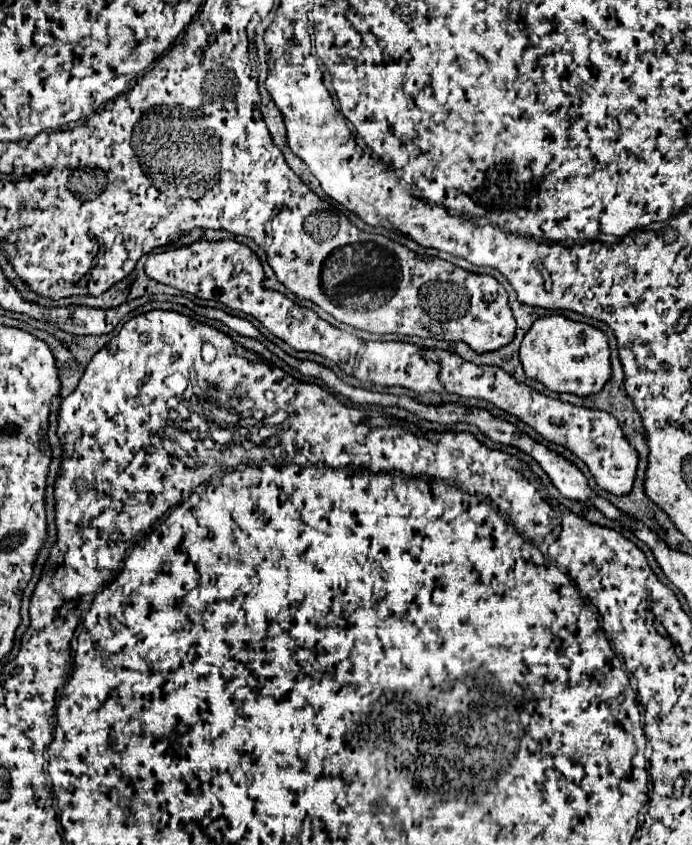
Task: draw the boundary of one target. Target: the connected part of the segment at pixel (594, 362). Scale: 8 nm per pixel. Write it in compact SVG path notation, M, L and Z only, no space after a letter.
M550 315L534 321L532 329L528 329L522 339L520 361L528 379L536 379L556 393L592 395L598 393L610 377L610 349L606 335L596 327L570 321L564 315Z

